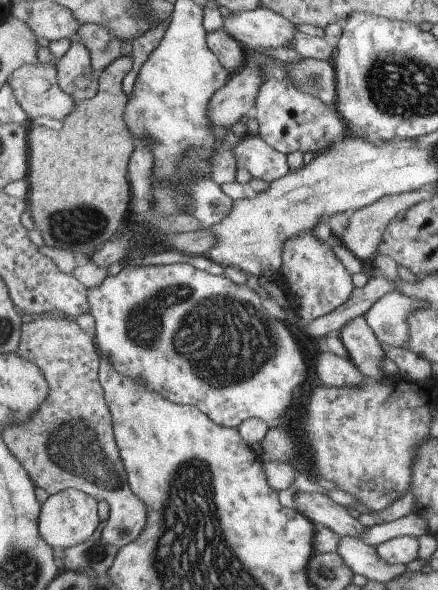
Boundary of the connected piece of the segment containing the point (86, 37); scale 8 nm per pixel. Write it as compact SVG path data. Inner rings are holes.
M87 23L80 27L77 38L91 50L92 65L97 72L105 70L115 59L123 54L123 42L109 27Z

